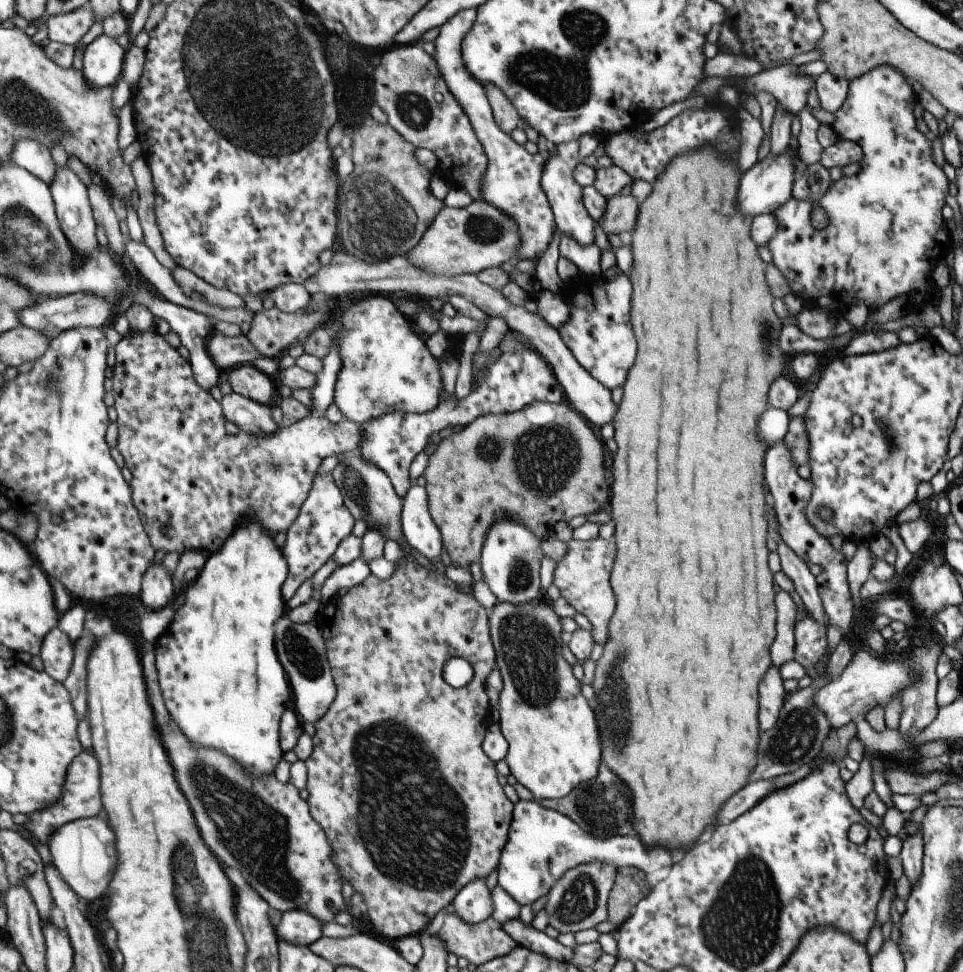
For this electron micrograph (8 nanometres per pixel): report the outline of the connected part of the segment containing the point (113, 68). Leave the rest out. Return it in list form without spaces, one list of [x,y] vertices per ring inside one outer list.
[[[101,33],[85,47],[80,71],[90,87],[113,86],[122,74],[126,50],[115,39]]]

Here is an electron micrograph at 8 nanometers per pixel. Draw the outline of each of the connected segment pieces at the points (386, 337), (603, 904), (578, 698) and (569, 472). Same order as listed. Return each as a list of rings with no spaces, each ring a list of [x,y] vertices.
[[[373,295],[368,298],[361,298],[352,303],[347,308],[344,308],[340,313],[339,317],[332,321],[328,320],[328,326],[336,324],[334,330],[334,343],[338,350],[340,358],[340,367],[336,374],[335,389],[332,394],[332,401],[337,405],[339,412],[342,414],[343,419],[356,422],[358,425],[369,422],[371,419],[379,418],[380,416],[386,415],[387,413],[415,413],[418,415],[431,414],[431,411],[438,405],[440,401],[440,391],[442,390],[441,377],[439,376],[439,367],[436,358],[431,356],[429,349],[426,347],[423,340],[417,335],[409,324],[407,318],[405,318],[396,308],[395,305],[387,298],[387,296]]]
[[[598,860],[581,863],[566,870],[546,894],[543,912],[548,918],[548,924],[558,933],[576,933],[606,920],[608,894],[615,875],[615,866]]]
[[[508,602],[496,603],[496,605],[488,610],[488,631],[494,650],[494,661],[497,670],[500,671],[503,687],[498,696],[497,710],[498,710],[498,725],[506,742],[506,755],[504,760],[508,766],[509,772],[516,782],[526,788],[535,801],[543,799],[557,799],[563,798],[571,789],[574,789],[579,783],[590,781],[595,778],[599,764],[599,734],[598,723],[594,717],[594,710],[591,710],[587,705],[587,700],[581,695],[579,691],[579,683],[572,674],[572,667],[560,654],[566,641],[564,633],[561,631],[559,625],[560,617],[555,614],[552,606],[545,603],[534,602],[521,603],[514,605]]]
[[[539,401],[528,404],[512,413],[480,415],[473,422],[466,424],[459,432],[454,432],[449,437],[441,439],[433,453],[428,457],[428,462],[423,472],[426,482],[423,487],[426,490],[429,514],[441,535],[442,547],[448,553],[451,564],[459,565],[469,570],[469,564],[480,558],[481,545],[486,535],[486,530],[495,519],[515,517],[533,534],[543,539],[551,536],[552,527],[556,522],[568,523],[577,515],[585,516],[585,514],[597,512],[597,508],[601,508],[609,500],[609,486],[605,484],[605,472],[603,472],[603,446],[597,440],[597,436],[599,434],[595,433],[592,427],[587,425],[586,420],[566,402],[548,403]]]

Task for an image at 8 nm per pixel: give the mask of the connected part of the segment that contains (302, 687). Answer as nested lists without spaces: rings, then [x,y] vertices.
[[[285,614],[281,615],[274,624],[274,647],[278,661],[286,672],[288,687],[294,702],[294,712],[301,723],[315,724],[325,714],[327,707],[336,695],[335,683],[332,679],[324,640],[320,633],[321,627],[291,622]]]

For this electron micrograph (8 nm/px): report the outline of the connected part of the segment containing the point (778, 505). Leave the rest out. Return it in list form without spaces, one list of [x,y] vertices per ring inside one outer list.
[[[783,439],[781,442],[775,442],[765,452],[763,480],[765,480],[767,490],[773,496],[772,512],[776,522],[776,534],[789,550],[803,559],[803,562],[827,568],[826,571],[814,576],[822,609],[827,615],[828,624],[843,628],[842,637],[849,639],[850,626],[852,626],[852,617],[854,616],[854,602],[846,581],[846,561],[841,549],[833,548],[828,538],[820,535],[804,517],[804,506],[807,506],[814,486],[811,479],[802,479],[797,475],[797,467],[792,461],[790,450]]]

